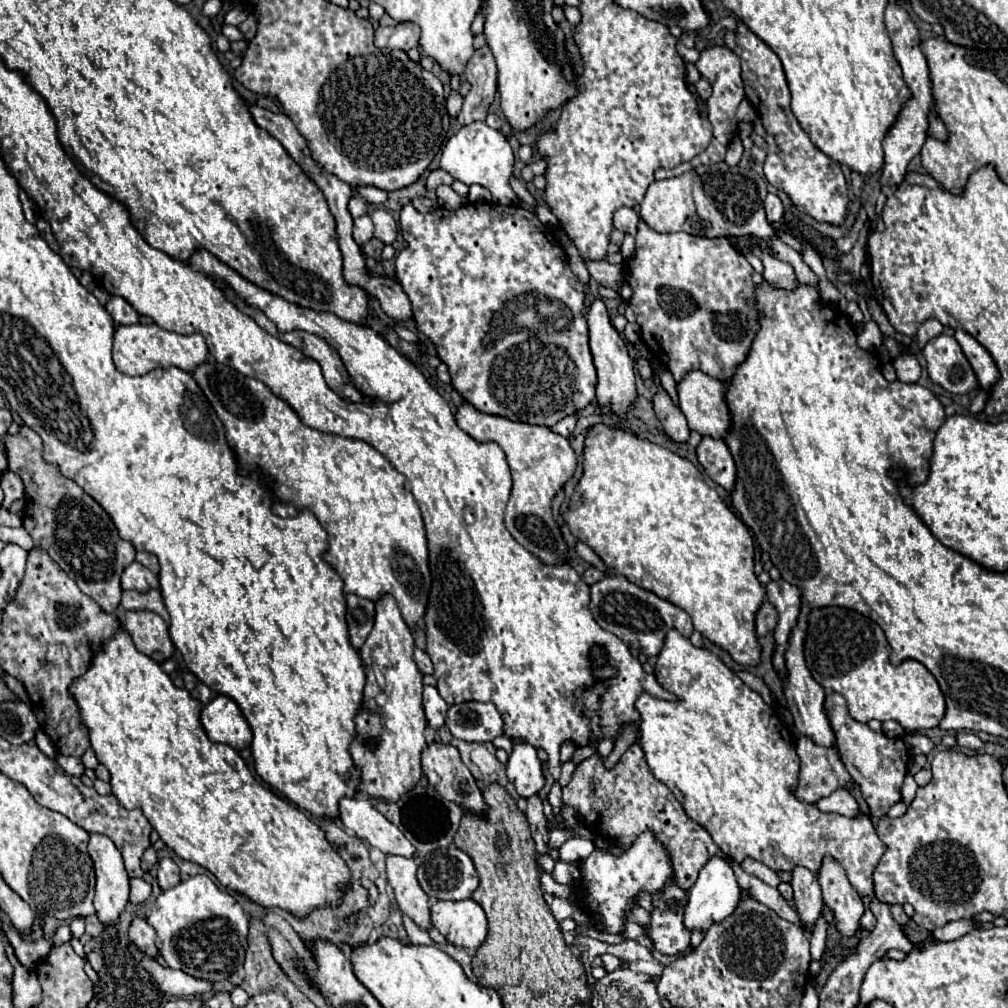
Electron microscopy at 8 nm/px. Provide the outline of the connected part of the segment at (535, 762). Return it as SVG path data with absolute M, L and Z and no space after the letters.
M511 739L513 751L507 761L507 777L513 781L517 793L521 797L531 797L541 791L545 779L541 771L541 761L537 757L537 749L523 739Z

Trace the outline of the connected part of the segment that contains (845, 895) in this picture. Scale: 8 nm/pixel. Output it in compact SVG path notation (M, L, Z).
M823 859L819 869L819 883L823 901L833 911L841 935L853 935L859 929L859 919L865 907L855 887L851 887L843 865L835 863L835 859Z

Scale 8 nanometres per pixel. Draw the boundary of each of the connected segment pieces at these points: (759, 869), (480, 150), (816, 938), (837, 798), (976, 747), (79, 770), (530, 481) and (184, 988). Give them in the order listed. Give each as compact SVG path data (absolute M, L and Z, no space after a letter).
M743 859L739 865L741 865L747 873L759 877L763 883L767 883L767 885L771 885L771 887L777 887L779 881L781 881L775 871L771 871L767 865L763 865L763 863L755 861L755 859Z
M473 121L471 125L461 127L445 145L441 153L441 169L445 169L453 179L459 179L467 185L483 185L493 193L493 203L517 205L519 197L513 193L509 179L513 175L513 149L505 135L497 129L491 129L483 121Z
M819 915L819 919L815 921L815 927L811 931L811 957L817 961L823 957L823 951L825 951L825 933L827 933L827 921L823 915Z
M847 789L843 791L833 791L829 797L823 797L815 803L819 807L819 811L825 811L825 813L839 813L839 815L845 815L845 817L855 817L855 815L861 815L861 809L857 805L857 801L849 795Z
M957 731L955 733L955 739L957 739L957 743L959 743L959 747L967 747L967 749L971 749L971 751L981 751L981 739L977 737L977 735L973 735L973 733L967 733L967 731Z
M57 755L57 763L59 767L63 767L63 771L67 771L69 775L75 775L75 777L81 777L85 767L81 763L79 757L67 757L67 755Z
M463 403L455 413L457 425L469 433L477 441L495 441L505 451L507 463L511 467L513 489L505 511L505 527L509 533L533 555L537 555L543 563L555 565L567 561L567 543L561 537L551 513L551 499L563 487L567 479L573 477L577 467L577 457L569 445L569 441L549 427L515 423L503 419L499 415L487 415L475 409L471 403Z
M129 943L129 953L133 959L155 979L159 989L173 997L199 997L209 991L213 991L213 983L207 983L205 979L195 979L193 975L187 975L185 971L175 971L169 967L163 967L157 963L157 959L143 955L135 943Z

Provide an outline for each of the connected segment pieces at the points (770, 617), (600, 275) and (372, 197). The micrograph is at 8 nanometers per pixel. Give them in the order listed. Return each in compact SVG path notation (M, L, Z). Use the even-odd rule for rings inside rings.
M763 601L761 609L755 615L755 633L757 633L757 637L763 637L763 635L771 633L775 629L775 623L777 623L775 609L771 607L769 601Z
M583 259L583 263L585 263L585 267L587 267L587 271L591 273L591 277L597 281L597 283L603 283L603 285L607 285L607 287L611 287L611 289L617 289L617 281L621 281L623 279L623 265L611 265L611 263L607 263L605 259L601 259L601 261L591 261L591 259Z
M367 185L367 187L355 187L355 193L359 193L365 201L377 203L377 205L387 199L387 193L385 193L385 191L381 191L381 189L377 189L377 187L371 187L371 185Z

